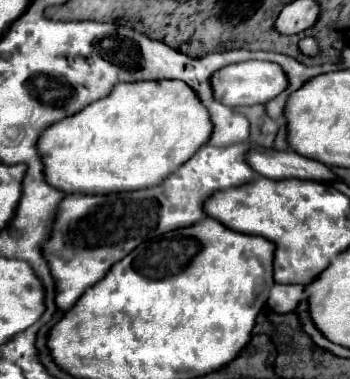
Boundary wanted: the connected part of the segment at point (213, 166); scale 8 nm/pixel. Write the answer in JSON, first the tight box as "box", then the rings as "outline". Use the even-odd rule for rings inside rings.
{"box":[42,142,254,310],"outline":[[[248,142],[224,148],[202,146],[188,162],[184,162],[184,166],[174,170],[158,186],[112,192],[106,196],[66,194],[54,214],[48,240],[42,244],[42,254],[56,282],[58,310],[70,310],[90,286],[106,276],[112,264],[136,248],[136,240],[144,240],[152,234],[164,234],[176,226],[196,224],[206,216],[202,204],[210,194],[248,182],[254,176],[252,168],[244,160],[248,150]],[[62,208],[74,208],[74,212],[62,212]]]}

